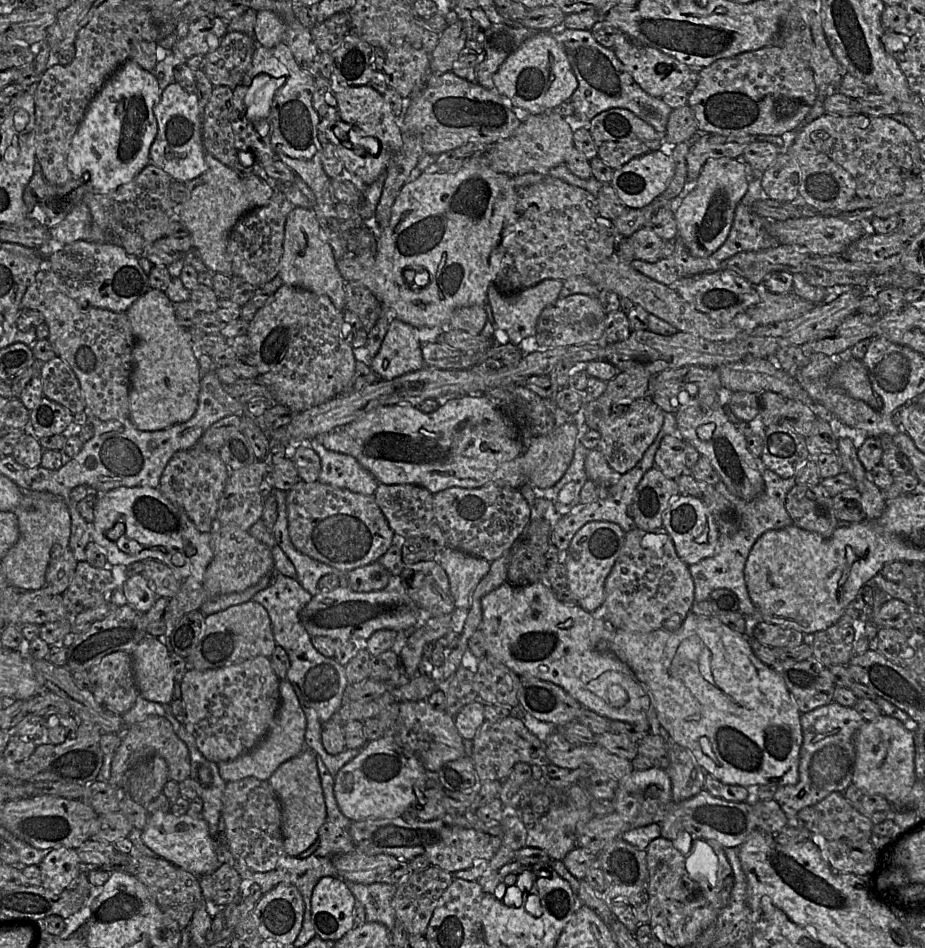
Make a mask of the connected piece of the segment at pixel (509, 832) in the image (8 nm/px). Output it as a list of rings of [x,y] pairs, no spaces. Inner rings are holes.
[[[504,806],[500,826],[502,843],[496,854],[489,860],[452,873],[453,879],[461,878],[477,881],[479,878],[491,874],[514,860],[515,853],[526,846],[528,834],[528,829],[522,820],[522,811]]]

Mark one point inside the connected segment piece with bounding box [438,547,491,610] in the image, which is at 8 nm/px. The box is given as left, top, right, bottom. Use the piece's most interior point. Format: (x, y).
(464, 571)

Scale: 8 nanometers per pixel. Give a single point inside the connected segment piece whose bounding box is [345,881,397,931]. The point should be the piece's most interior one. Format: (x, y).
(376, 898)

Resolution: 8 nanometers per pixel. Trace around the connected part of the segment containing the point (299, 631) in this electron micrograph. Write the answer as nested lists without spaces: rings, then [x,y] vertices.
[[[276,571],[271,573],[270,585],[256,593],[252,600],[260,603],[268,612],[272,624],[272,632],[277,645],[285,649],[290,660],[287,679],[299,700],[306,717],[305,747],[315,751],[322,759],[329,773],[335,777],[337,772],[361,749],[345,749],[339,754],[326,752],[321,742],[323,725],[332,718],[344,702],[344,692],[348,686],[345,667],[334,658],[319,653],[311,642],[310,635],[300,620],[300,612],[311,601],[313,595],[306,591],[300,583]]]

